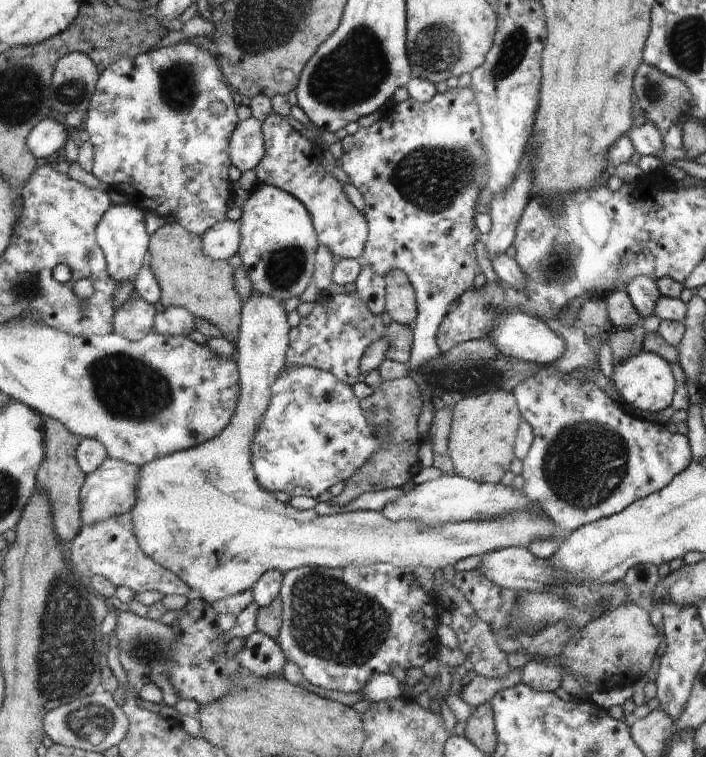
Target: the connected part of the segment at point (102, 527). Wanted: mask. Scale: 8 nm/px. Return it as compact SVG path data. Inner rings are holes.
M131 514L120 516L111 516L110 519L100 521L99 523L85 524L82 526L82 530L70 541L70 559L72 564L77 568L78 574L81 577L100 575L106 577L112 581L114 586L128 586L132 588L134 592L141 593L145 590L148 592L161 592L165 596L167 594L183 594L187 595L191 590L190 586L186 584L179 576L176 576L170 570L165 569L163 565L158 564L151 557L147 556L147 553L140 548L138 537L135 535L135 527L131 523Z

